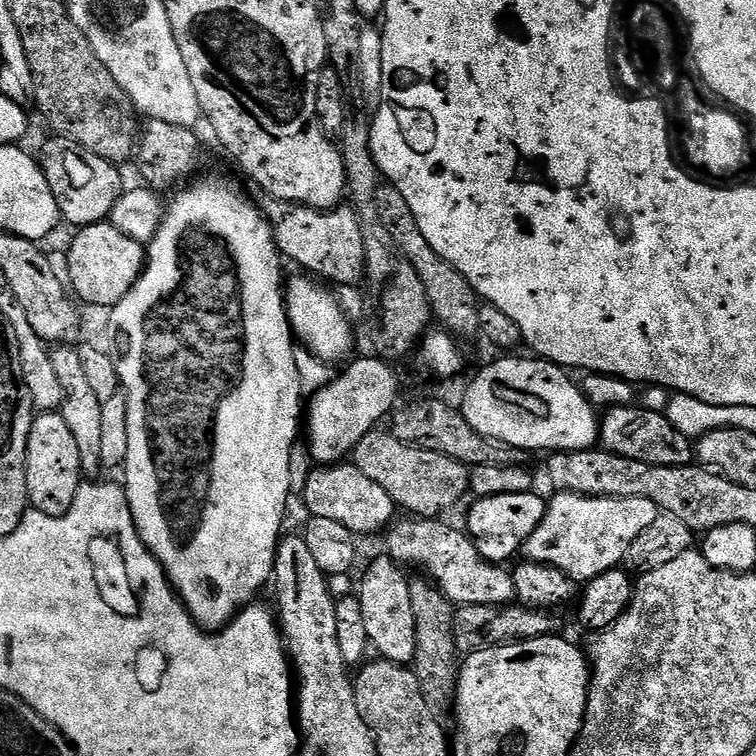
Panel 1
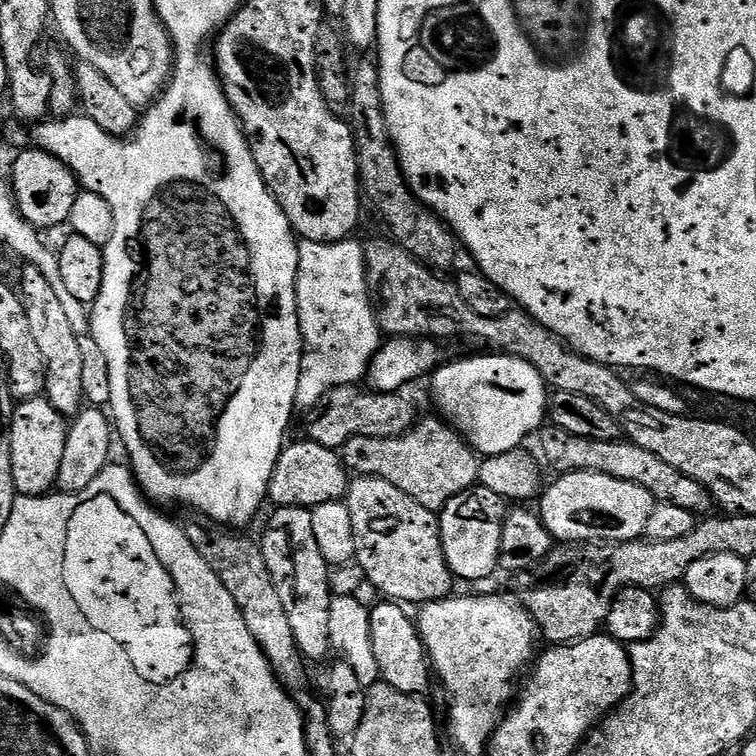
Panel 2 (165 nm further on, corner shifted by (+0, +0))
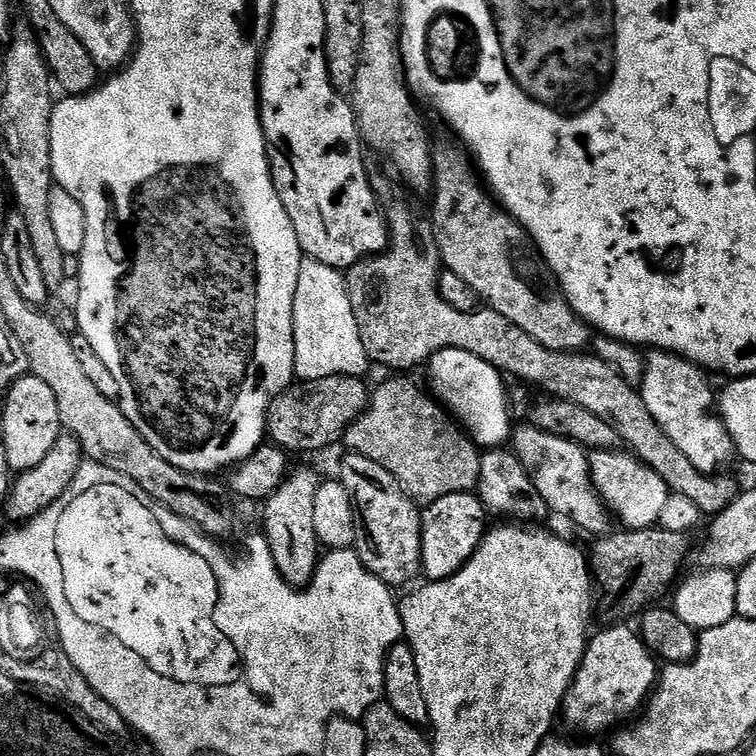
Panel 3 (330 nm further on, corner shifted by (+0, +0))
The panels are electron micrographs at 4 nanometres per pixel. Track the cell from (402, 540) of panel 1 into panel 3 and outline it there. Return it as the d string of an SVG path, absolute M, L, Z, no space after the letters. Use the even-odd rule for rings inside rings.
M348 452L340 464L338 479L350 494L356 507L356 543L354 551L364 566L389 586L404 584L420 572L420 517L412 497L400 489L395 480L378 462Z

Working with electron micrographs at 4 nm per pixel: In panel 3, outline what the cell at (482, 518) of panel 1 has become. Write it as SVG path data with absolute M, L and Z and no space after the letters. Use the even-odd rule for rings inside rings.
M472 492L446 494L423 509L420 517L420 572L425 581L448 580L480 549L486 531L486 509Z

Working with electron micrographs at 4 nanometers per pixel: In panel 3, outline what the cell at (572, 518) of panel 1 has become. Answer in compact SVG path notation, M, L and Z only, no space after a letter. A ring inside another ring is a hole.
M613 450L610 452L592 452L588 457L588 466L592 475L592 485L596 488L597 495L600 496L601 503L608 507L609 512L617 521L620 520L625 529L633 528L654 528L660 523L662 509L666 507L666 498L670 495L666 482L650 470L643 462L624 450Z

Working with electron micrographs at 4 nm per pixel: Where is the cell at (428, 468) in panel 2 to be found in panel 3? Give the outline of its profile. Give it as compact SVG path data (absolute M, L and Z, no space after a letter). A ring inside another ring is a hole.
M388 380L373 387L370 392L368 410L344 431L343 447L356 452L370 462L378 462L400 483L400 489L412 497L417 505L427 506L446 494L472 492L480 473L481 453L459 423L427 391L408 380Z

